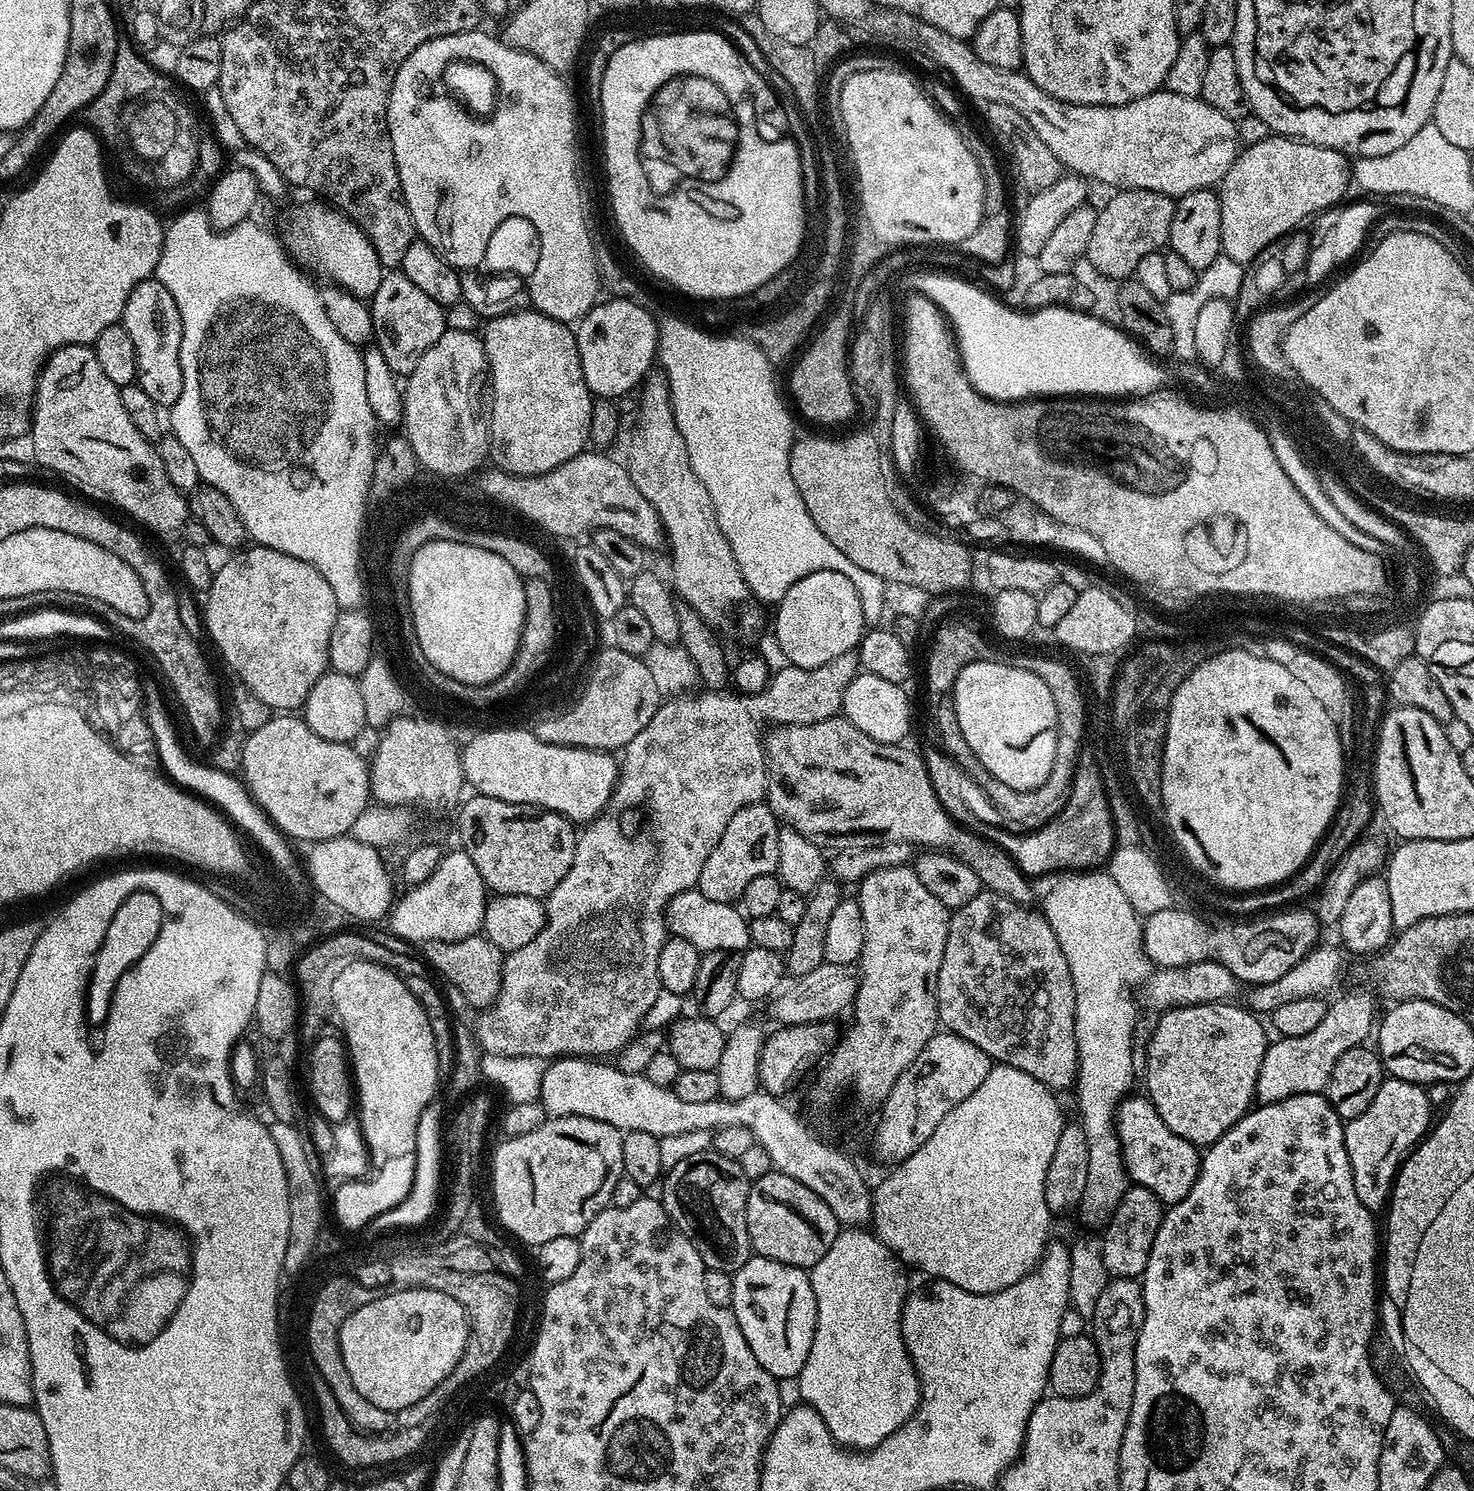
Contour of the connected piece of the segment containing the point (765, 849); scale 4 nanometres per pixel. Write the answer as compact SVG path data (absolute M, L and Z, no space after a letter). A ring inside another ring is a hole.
M767 803L751 804L734 818L730 818L726 830L722 830L722 838L718 838L718 846L710 850L710 858L702 866L702 874L698 878L696 888L710 902L736 904L743 897L746 886L754 878L762 878L762 874L775 873L778 866L778 834L782 824Z

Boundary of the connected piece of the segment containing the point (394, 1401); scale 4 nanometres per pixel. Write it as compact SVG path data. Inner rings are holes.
M433 1288L389 1290L384 1298L358 1306L340 1327L340 1353L354 1390L382 1410L395 1414L444 1381L458 1366L468 1337L468 1315L459 1302ZM384 1312L398 1312L404 1324L404 1340L390 1340L384 1334Z

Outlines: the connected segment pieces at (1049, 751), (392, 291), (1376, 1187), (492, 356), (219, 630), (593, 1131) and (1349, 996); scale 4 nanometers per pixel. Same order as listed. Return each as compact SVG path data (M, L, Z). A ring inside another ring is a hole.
M975 661L958 673L950 689L950 699L958 714L958 726L962 726L962 738L970 742L970 750L982 762L982 766L998 782L1014 786L1014 790L1028 792L1042 786L1054 766L1054 699L1042 678L1036 677L1022 666L994 661Z
M399 270L385 271L378 282L378 290L370 298L375 347L382 350L390 370L397 377L406 378L418 366L418 361L446 330L444 322L445 305L434 302L406 274Z
M1385 1078L1382 1086L1378 1086L1378 1094L1374 1094L1374 1102L1358 1114L1358 1118L1347 1121L1344 1125L1344 1141L1346 1154L1350 1158L1350 1170L1354 1174L1354 1191L1358 1193L1358 1202L1366 1206L1373 1214L1385 1211L1388 1198L1392 1195L1392 1184L1396 1181L1396 1171L1404 1162L1404 1157L1424 1139L1433 1123L1434 1107L1427 1098L1425 1085Z
M511 310L503 315L491 317L482 328L484 353L488 359L488 371L490 373L490 419L488 422L490 460L491 463L496 463L493 465L499 471L509 472L515 476L546 474L550 470L562 466L562 462L570 462L570 458L574 458L580 452L585 451L586 445L590 440L591 412L594 401L591 390L586 386L586 378L582 378L582 358L578 358L578 342L576 341L575 331L563 320L555 320L535 310L527 311L518 312L518 310Z
M256 544L255 546L245 547L243 550L229 556L232 557L221 568L219 565L215 569L212 585L208 587L206 593L208 601L204 604L204 624L208 627L208 632L212 635L212 640L216 643L217 650L224 655L225 662L236 671L235 679L237 681L244 683L249 690L266 702L267 706L270 706L273 710L303 709L305 698L310 694L310 690L314 690L314 682L318 682L318 678L322 678L325 672L329 671L328 647L330 646L330 630L334 630L336 616L342 611L334 598L334 590L330 590L330 582L326 582L326 578L322 578L322 574L318 574L318 570L314 570L314 566L310 566L290 554L282 554L282 550L274 550L273 548Z
M548 1118L538 1130L522 1134L522 1138L501 1141L492 1156L492 1200L496 1203L496 1216L510 1235L517 1236L529 1246L550 1242L550 1238L579 1237L592 1219L611 1205L614 1185L625 1176L622 1166L624 1133L594 1118Z
M1348 992L1336 1001L1333 999L1326 1010L1326 1018L1322 1018L1322 1023L1310 1030L1310 1034L1302 1034L1302 1038L1280 1036L1273 1039L1262 1058L1262 1070L1258 1070L1255 1103L1273 1104L1298 1094L1323 1093L1334 1062L1338 1062L1346 1050L1361 1047L1367 1041L1364 1039L1373 1035L1378 1020L1377 997L1369 992Z

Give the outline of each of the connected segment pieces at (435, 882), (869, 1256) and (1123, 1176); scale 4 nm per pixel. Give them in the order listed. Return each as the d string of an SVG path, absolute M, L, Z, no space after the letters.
M461 848L447 851L438 867L426 882L411 885L404 896L397 897L392 909L386 918L394 935L408 941L423 944L426 941L461 941L462 938L479 935L484 927L485 906L488 901L488 889L484 879L478 872L477 866L471 861L470 856Z
M845 1227L834 1246L811 1268L816 1299L816 1333L810 1354L798 1377L800 1396L826 1422L837 1444L849 1450L877 1448L894 1430L902 1427L920 1405L920 1379L902 1338L904 1302L910 1295L908 1276L900 1257L863 1227Z
M1085 870L1079 874L1068 874L1044 896L1042 914L1050 922L1066 954L1070 974L1074 982L1076 1005L1074 1006L1074 1038L1078 1046L1076 1067L1076 1108L1080 1111L1078 1123L1086 1134L1086 1146L1090 1146L1090 1158L1086 1173L1086 1190L1082 1190L1078 1215L1088 1230L1103 1230L1108 1227L1118 1202L1130 1187L1128 1171L1122 1158L1120 1139L1116 1137L1116 1107L1133 1091L1132 1088L1132 1031L1136 1028L1136 1004L1132 1001L1132 988L1139 989L1152 975L1154 965L1144 952L1142 920L1136 907L1122 894L1118 882L1104 870Z

